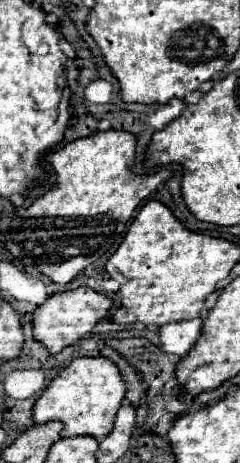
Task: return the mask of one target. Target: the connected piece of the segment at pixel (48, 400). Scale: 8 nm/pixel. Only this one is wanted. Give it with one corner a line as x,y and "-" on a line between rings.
76,358
70,366
50,382
44,394
34,404
34,422
46,424
60,420
64,424
62,436
106,436
114,426
114,418
126,396
126,382
118,366
106,358

